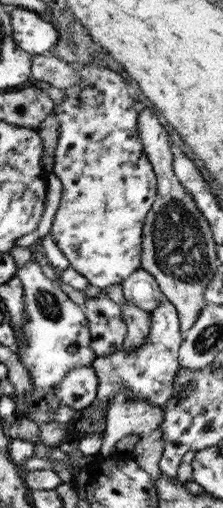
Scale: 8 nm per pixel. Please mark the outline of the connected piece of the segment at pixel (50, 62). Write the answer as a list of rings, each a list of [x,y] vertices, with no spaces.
[[[49,54],[31,56],[30,78],[34,81],[44,81],[58,89],[66,89],[77,85],[76,64],[69,64]]]

